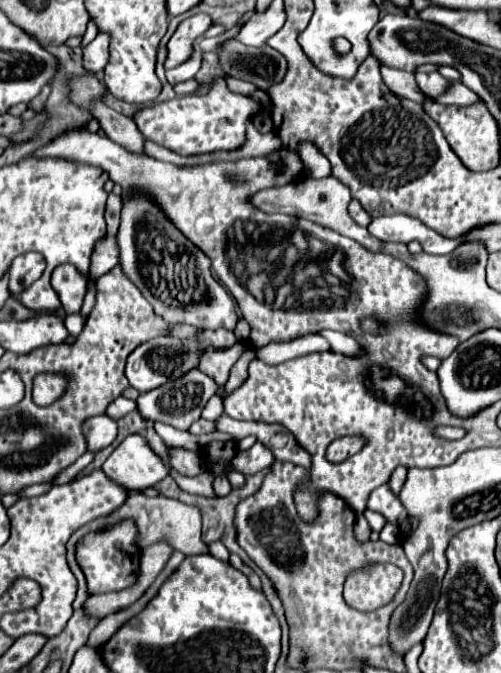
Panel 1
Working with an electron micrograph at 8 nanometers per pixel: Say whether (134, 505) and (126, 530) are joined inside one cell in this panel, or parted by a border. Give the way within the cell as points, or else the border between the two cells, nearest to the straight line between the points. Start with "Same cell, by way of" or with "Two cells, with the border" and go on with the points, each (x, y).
Two cells, with the border (76, 552), (76, 545), (88, 533), (105, 531), (117, 524), (117, 522), (127, 518), (133, 519), (136, 522), (138, 527), (137, 540), (143, 550)

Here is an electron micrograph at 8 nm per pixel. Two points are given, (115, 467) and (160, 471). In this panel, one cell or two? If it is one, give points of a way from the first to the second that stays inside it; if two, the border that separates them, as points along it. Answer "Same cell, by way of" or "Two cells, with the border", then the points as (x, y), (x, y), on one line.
Same cell, by way of (140, 478)

